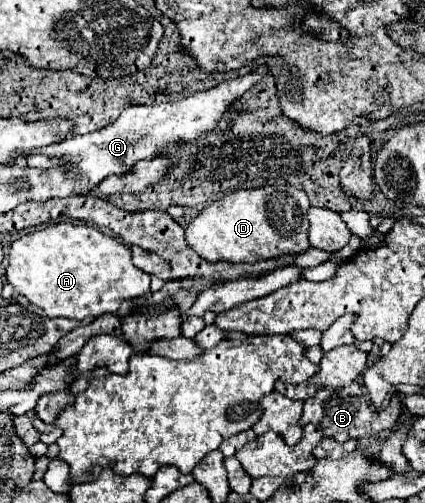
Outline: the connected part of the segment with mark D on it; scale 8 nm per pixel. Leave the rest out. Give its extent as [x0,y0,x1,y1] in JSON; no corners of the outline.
[186,187,308,263]

